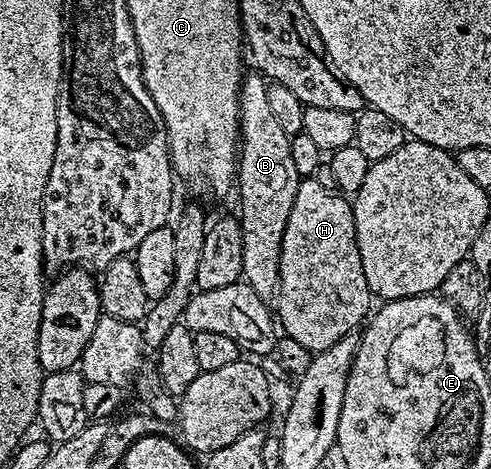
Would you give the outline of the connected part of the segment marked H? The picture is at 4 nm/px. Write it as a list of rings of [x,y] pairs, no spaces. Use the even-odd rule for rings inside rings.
[[[316,177],[306,178],[295,192],[291,220],[287,222],[287,232],[283,234],[281,289],[275,302],[275,312],[284,337],[295,340],[295,344],[303,344],[303,348],[310,352],[331,348],[331,344],[343,340],[343,336],[354,333],[366,321],[371,301],[367,276],[363,276],[363,260],[359,258],[350,199],[317,181]]]

